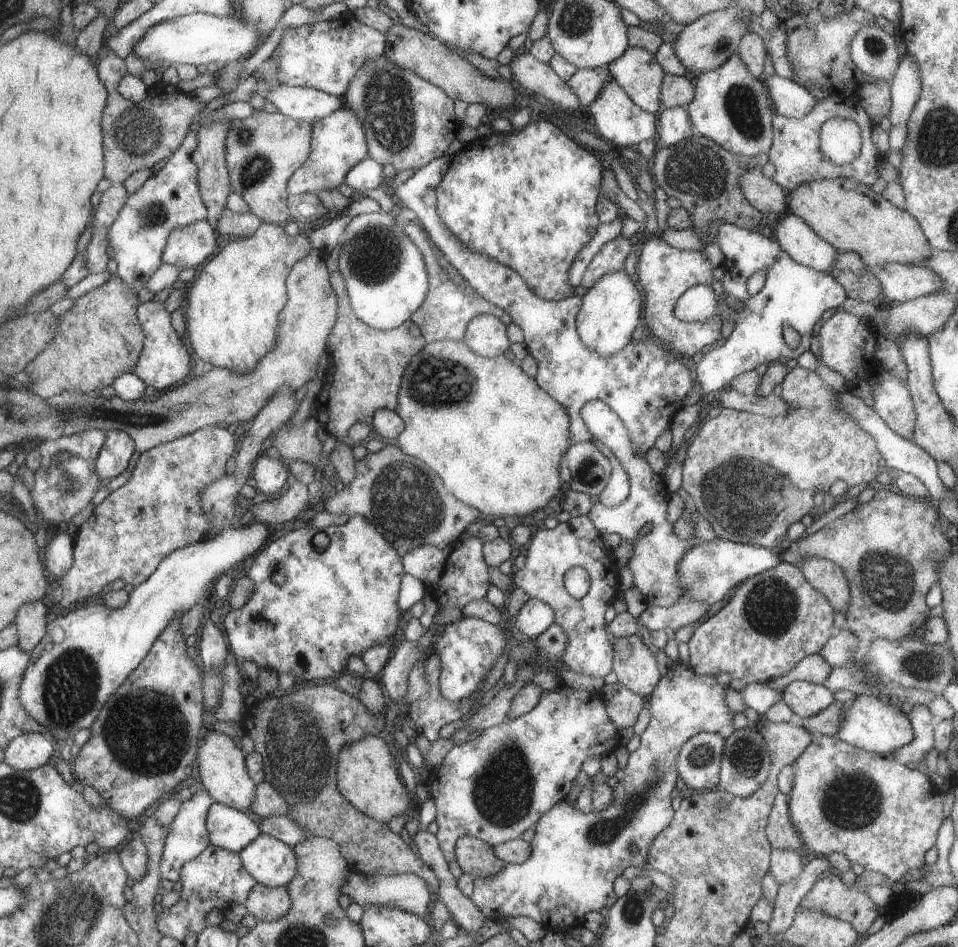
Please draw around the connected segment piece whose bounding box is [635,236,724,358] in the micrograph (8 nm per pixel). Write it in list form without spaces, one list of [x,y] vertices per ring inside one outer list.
[[[660,236],[648,238],[640,247],[643,250],[635,266],[635,275],[646,297],[646,312],[644,312],[646,333],[662,341],[674,354],[691,358],[704,346],[712,346],[712,342],[720,341],[722,336],[720,328],[724,324],[719,317],[707,319],[705,322],[684,322],[676,318],[673,313],[676,301],[688,288],[698,284],[712,285],[715,281],[712,262],[702,254],[702,251],[674,248]]]

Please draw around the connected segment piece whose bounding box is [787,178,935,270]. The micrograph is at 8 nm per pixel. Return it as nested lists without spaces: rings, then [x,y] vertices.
[[[824,179],[798,185],[788,193],[787,210],[806,221],[819,237],[829,241],[840,253],[848,251],[859,254],[866,268],[873,270],[892,261],[903,265],[921,264],[935,251],[924,236],[919,222],[909,212],[898,209],[880,193],[852,179]]]

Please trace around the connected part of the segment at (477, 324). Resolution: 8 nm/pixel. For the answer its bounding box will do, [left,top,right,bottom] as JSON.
[464,315,510,357]

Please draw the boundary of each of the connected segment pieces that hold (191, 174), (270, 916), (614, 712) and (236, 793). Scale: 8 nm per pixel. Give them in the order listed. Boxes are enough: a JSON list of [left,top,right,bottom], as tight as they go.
[[109,131,208,289],[244,883,292,923],[607,687,646,729],[197,726,257,810]]

